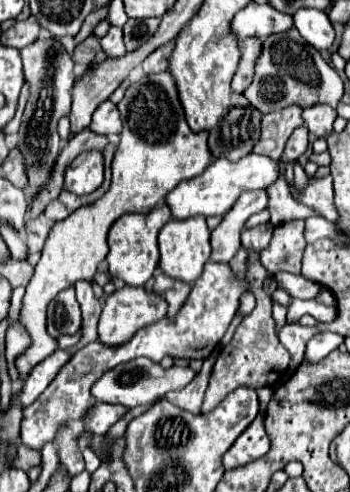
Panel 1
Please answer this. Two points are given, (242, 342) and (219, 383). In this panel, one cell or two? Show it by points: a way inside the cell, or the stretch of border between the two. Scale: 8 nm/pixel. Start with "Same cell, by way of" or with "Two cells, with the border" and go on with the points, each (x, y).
Same cell, by way of (236, 366)

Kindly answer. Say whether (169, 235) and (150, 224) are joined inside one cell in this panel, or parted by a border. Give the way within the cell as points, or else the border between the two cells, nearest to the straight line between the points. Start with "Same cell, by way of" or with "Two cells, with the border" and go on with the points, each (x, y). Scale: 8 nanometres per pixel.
Two cells, with the border (158, 271), (160, 257), (158, 248), (159, 231), (172, 218)

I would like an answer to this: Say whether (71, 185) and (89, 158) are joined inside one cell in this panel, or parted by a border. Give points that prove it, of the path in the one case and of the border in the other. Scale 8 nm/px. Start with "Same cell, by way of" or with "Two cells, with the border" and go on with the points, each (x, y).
Same cell, by way of (68, 180), (74, 175)

